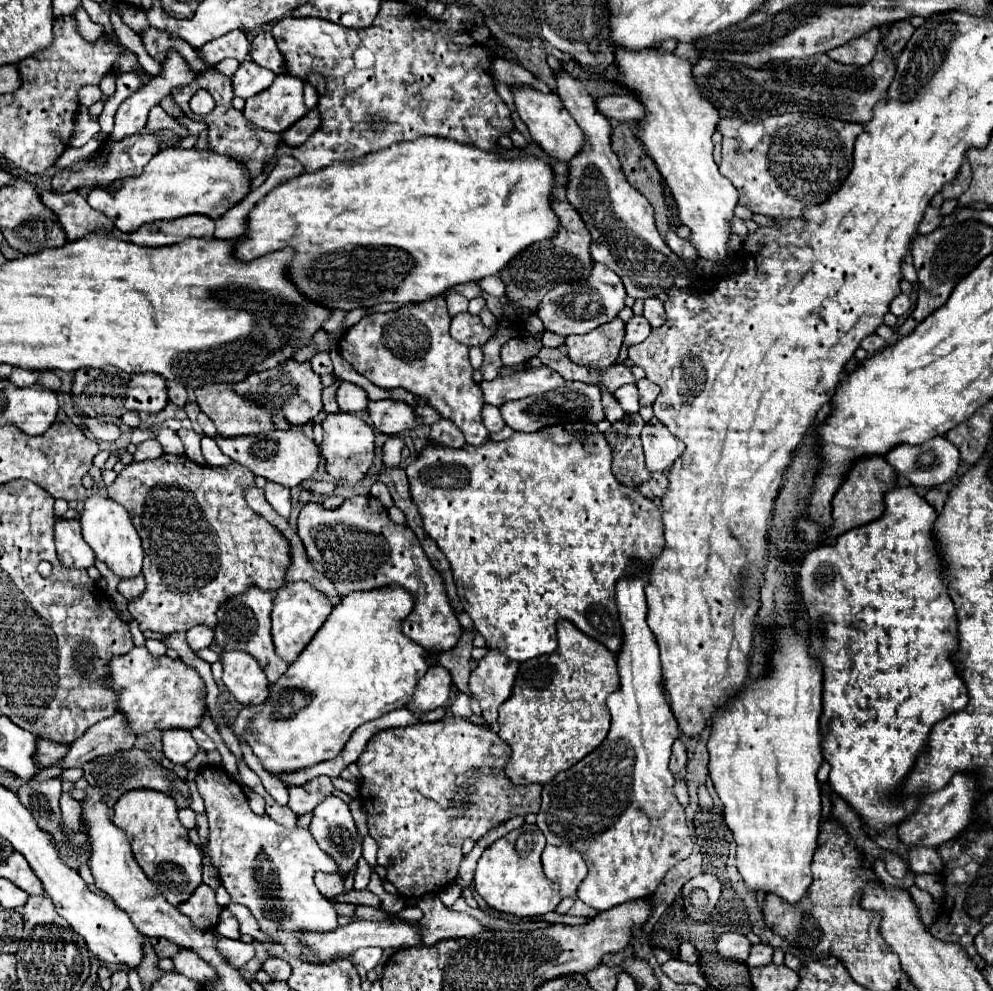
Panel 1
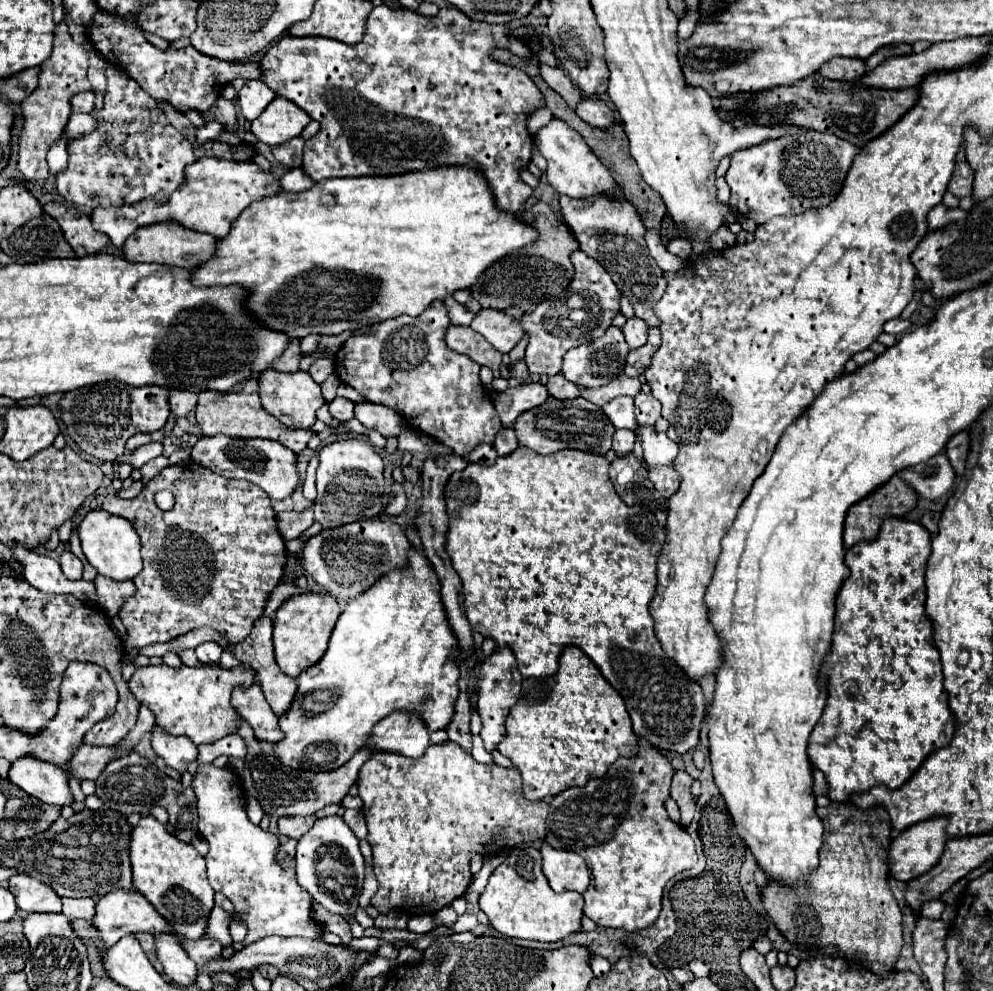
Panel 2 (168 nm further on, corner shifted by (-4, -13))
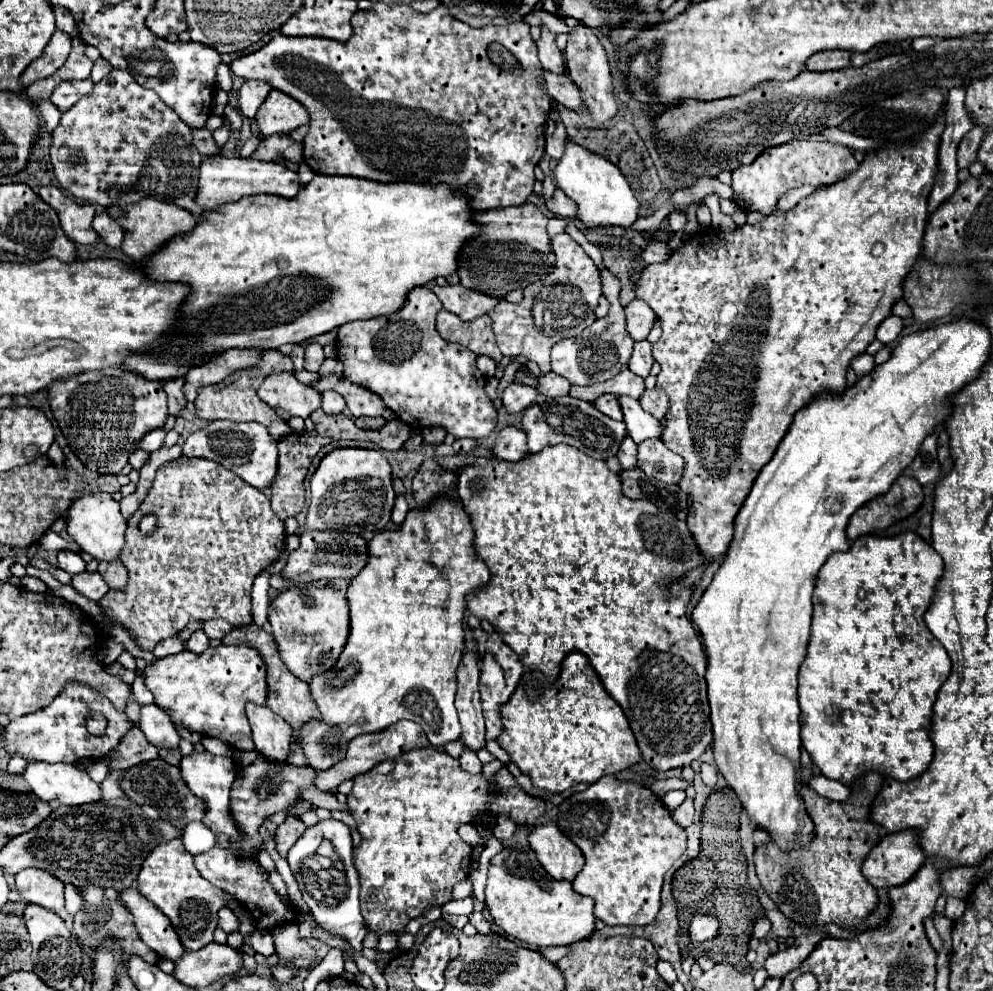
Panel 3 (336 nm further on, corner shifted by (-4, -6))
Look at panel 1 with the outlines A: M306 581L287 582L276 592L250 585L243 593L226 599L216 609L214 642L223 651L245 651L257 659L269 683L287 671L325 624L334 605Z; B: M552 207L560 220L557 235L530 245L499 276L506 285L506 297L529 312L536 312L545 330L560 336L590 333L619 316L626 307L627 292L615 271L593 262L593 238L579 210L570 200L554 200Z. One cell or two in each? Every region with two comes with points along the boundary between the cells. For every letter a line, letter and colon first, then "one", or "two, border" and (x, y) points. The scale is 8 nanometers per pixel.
A: two, border (273, 593), (269, 614), (271, 640), (276, 653), (290, 663)
B: two, border (594, 263), (586, 279), (553, 285), (540, 298), (535, 311)

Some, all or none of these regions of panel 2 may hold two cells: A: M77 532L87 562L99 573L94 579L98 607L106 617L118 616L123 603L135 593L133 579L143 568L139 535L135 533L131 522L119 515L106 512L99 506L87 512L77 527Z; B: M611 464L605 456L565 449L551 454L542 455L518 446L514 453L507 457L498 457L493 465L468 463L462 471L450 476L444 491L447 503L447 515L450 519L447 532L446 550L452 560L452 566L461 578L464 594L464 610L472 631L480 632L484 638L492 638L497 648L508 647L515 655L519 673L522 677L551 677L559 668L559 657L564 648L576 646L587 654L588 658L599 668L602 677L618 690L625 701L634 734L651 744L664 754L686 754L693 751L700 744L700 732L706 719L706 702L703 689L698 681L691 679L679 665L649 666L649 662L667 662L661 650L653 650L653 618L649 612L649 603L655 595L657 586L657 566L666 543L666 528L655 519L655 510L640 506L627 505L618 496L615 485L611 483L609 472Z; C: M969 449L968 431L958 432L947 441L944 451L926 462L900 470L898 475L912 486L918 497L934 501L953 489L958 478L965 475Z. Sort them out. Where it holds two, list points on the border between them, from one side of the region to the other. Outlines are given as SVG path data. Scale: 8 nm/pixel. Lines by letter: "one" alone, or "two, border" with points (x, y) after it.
A: two, border (99, 575), (102, 574), (116, 580), (132, 579)
B: one
C: two, border (944, 451), (951, 469), (957, 478)

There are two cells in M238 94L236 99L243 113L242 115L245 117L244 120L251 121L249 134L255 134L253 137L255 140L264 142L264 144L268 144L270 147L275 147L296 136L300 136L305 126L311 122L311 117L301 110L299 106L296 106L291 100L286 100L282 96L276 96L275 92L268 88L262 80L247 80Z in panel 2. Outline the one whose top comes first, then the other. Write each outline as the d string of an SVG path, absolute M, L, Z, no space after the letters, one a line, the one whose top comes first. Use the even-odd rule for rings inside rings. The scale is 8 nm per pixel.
M258 79L247 80L238 94L236 99L245 121L259 118L276 97L275 92Z
M276 96L261 116L251 121L249 134L255 134L255 140L275 147L300 136L310 122L311 117L299 106L282 96Z

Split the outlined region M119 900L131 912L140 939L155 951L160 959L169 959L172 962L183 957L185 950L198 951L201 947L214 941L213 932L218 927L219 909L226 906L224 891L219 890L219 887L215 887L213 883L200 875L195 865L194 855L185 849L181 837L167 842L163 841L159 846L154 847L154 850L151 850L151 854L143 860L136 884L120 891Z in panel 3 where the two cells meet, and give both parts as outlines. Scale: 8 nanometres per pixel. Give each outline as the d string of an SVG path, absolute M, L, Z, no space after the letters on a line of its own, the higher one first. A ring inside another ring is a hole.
M181 837L163 841L151 850L151 854L143 860L135 886L144 899L153 903L171 920L184 950L198 951L214 941L218 912L226 906L226 896L224 891L200 875L194 855L185 849Z
M135 885L120 891L119 900L131 912L140 939L155 951L160 959L175 962L183 957L185 950L171 920L153 903L144 899Z

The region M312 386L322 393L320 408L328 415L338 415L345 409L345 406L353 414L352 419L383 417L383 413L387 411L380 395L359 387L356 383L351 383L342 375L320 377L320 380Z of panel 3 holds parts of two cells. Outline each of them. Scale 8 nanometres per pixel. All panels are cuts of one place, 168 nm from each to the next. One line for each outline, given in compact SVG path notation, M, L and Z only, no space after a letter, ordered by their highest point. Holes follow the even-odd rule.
M342 375L320 377L320 380L312 386L322 394L324 391L331 390L343 395L347 408L353 414L352 419L355 417L383 417L383 413L387 411L380 395L359 387L356 383L351 383Z
M327 390L322 394L321 410L328 415L338 415L345 409L346 401L343 395L336 391Z

